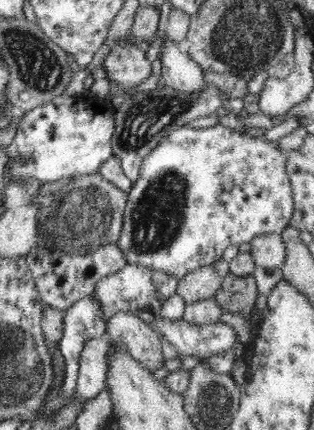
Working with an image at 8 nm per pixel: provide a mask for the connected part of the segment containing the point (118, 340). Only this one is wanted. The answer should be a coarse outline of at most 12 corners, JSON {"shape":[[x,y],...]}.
{"shape":[[130,312],[106,321],[111,343],[154,371],[161,339]]}

